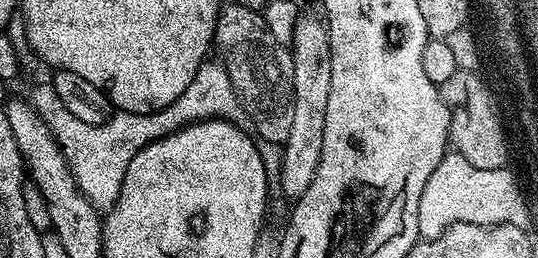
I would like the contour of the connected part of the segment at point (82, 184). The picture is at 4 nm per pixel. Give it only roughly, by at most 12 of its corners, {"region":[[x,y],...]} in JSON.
{"region":[[47,82],[35,107],[81,194],[100,214],[133,154],[155,140],[151,112],[90,124]]}

